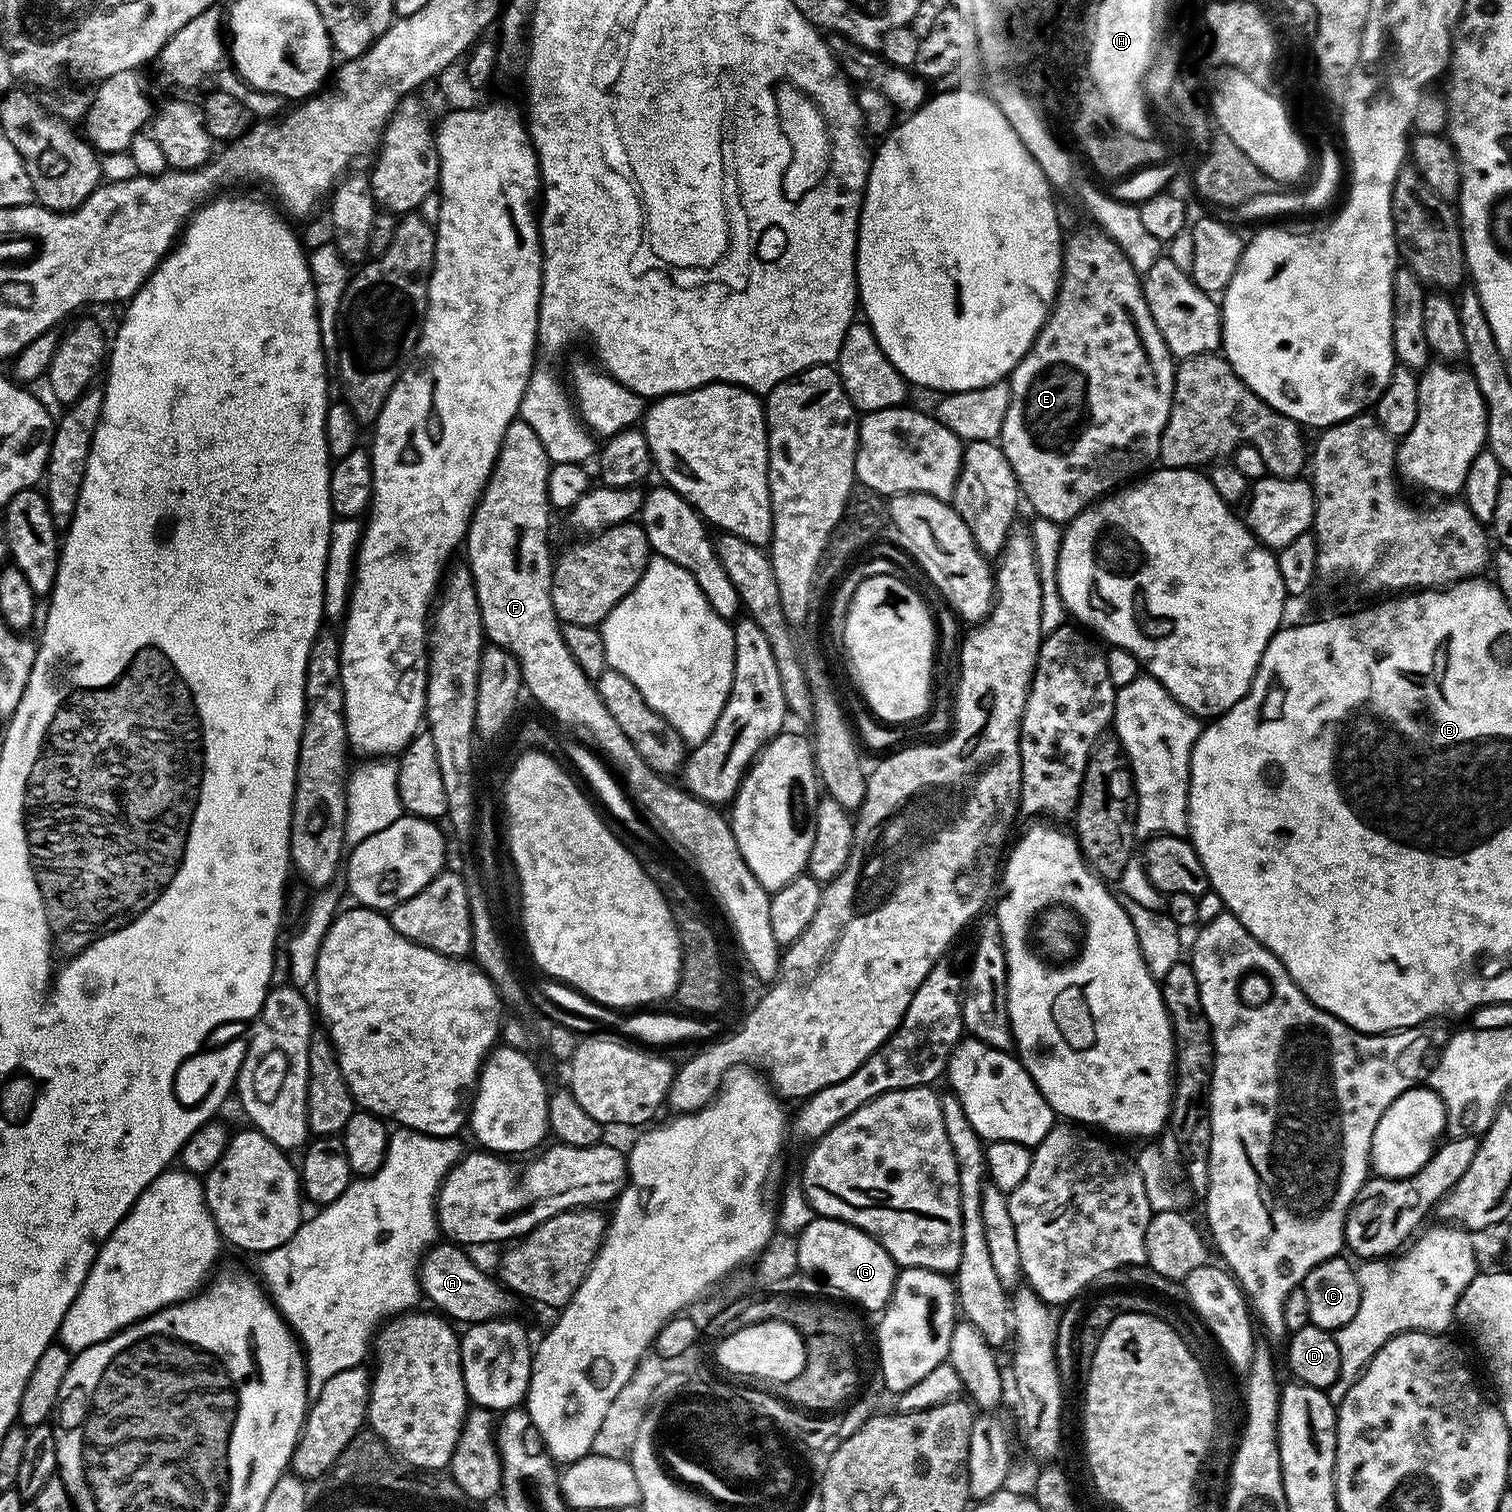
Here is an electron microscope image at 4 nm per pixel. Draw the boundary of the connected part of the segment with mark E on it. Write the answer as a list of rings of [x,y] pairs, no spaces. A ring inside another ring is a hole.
[[[1099,230],[1091,231],[1076,232],[1069,240],[1067,237],[1063,241],[1062,275],[1060,286],[1056,290],[1056,299],[1053,300],[1052,311],[1044,320],[1040,333],[1034,338],[1030,350],[1018,362],[1018,366],[1012,371],[1007,381],[1012,397],[1010,406],[1006,410],[1006,418],[1002,418],[1002,430],[998,441],[1000,449],[1006,454],[1006,462],[1010,462],[1016,481],[1020,483],[1020,490],[1026,504],[1033,508],[1033,513],[1037,517],[1052,520],[1059,526],[1067,525],[1068,521],[1074,519],[1083,508],[1095,504],[1097,500],[1119,489],[1125,482],[1147,473],[1159,461],[1160,439],[1172,409],[1172,395],[1176,381],[1176,364],[1172,351],[1166,346],[1150,314],[1150,306],[1146,306],[1141,277],[1130,266],[1126,254],[1122,254],[1122,250],[1109,236],[1105,236]]]

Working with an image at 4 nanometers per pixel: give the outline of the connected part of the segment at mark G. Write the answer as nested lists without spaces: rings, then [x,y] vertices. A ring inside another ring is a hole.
[[[815,1218],[800,1232],[797,1244],[798,1268],[809,1277],[821,1276],[844,1296],[857,1300],[873,1314],[888,1305],[896,1285],[898,1266],[874,1237],[841,1220]]]

